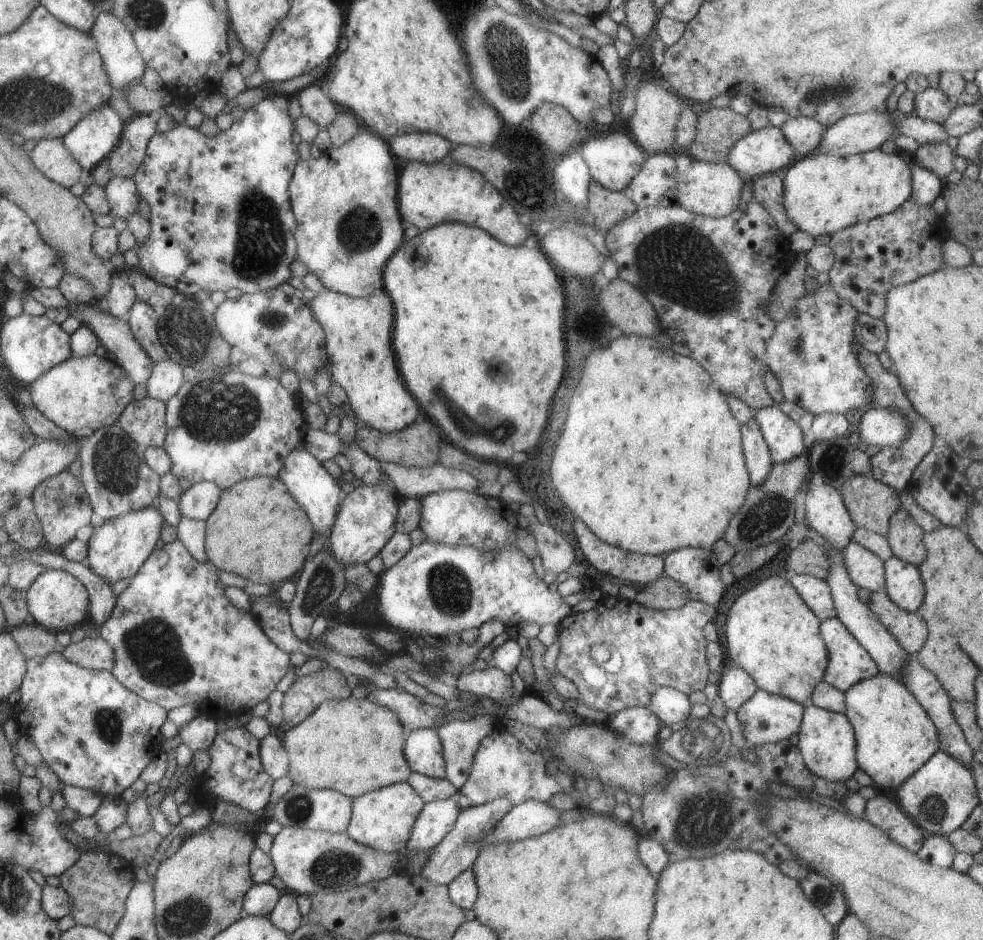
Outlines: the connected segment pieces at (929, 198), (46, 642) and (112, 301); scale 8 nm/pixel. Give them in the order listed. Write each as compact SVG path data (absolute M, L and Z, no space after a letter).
M910 164L911 198L921 205L932 205L936 197L943 191L944 180L931 170Z
M32 621L13 628L10 633L27 660L48 656L57 651L56 647L59 646L56 634Z
M113 270L110 290L103 300L95 303L103 311L108 311L114 316L126 319L136 299L135 290L128 284L126 273Z

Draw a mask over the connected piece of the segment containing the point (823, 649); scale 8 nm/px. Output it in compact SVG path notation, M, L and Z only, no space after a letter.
M771 576L744 593L732 606L726 623L726 650L734 665L742 667L756 681L759 689L807 707L813 704L813 690L823 680L829 663L829 652L821 637L820 625L821 620L792 583L785 577Z

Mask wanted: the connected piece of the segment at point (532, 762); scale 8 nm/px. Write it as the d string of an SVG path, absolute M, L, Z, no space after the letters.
M497 726L480 741L468 780L459 792L470 798L474 805L483 805L491 800L504 798L508 798L514 805L530 799L546 802L558 794L558 791L566 791L578 801L580 793L575 789L573 780L574 777L562 770L551 770L543 752L528 750L503 727Z

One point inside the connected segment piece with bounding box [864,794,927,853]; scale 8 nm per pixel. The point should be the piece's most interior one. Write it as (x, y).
(880, 811)

